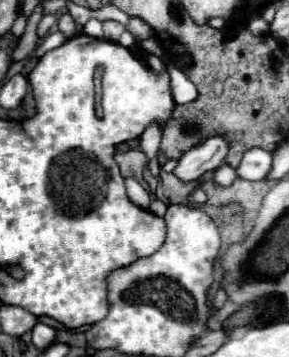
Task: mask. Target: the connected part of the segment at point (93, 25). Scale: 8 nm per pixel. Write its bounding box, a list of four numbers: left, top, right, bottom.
[83,19,103,39]

